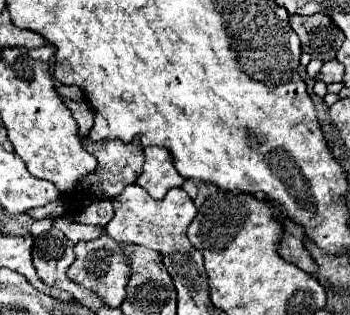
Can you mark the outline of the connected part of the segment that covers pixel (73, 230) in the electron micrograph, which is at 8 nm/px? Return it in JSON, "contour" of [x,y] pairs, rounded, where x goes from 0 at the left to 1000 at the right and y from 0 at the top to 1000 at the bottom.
{"contour":[[[180,683],[180,689],[140,689],[140,695],[146,695],[146,708],[151,708],[151,727],[180,733],[209,771],[260,765],[260,759],[277,759],[277,752],[294,740],[294,721],[231,714],[231,708],[214,708],[214,702],[191,695],[186,683]]]}

